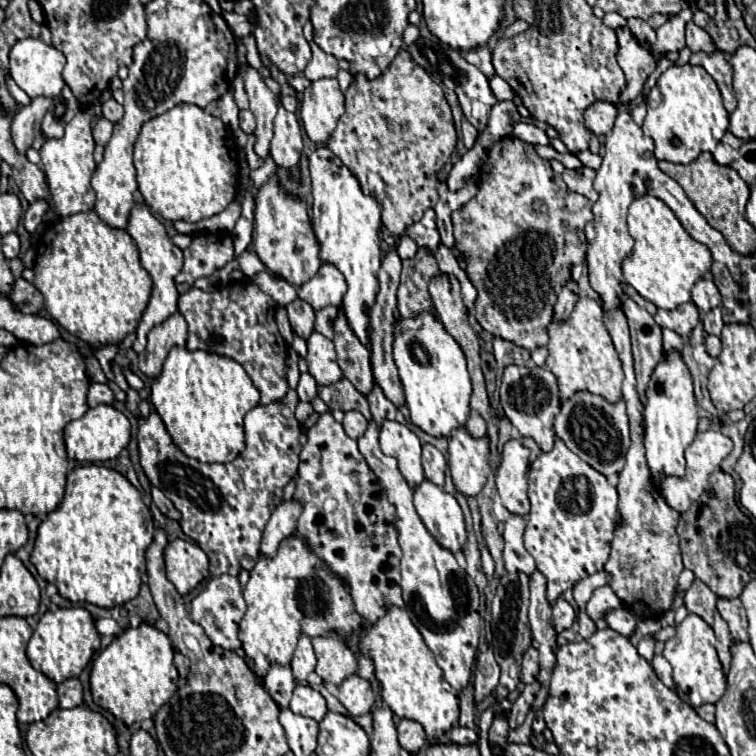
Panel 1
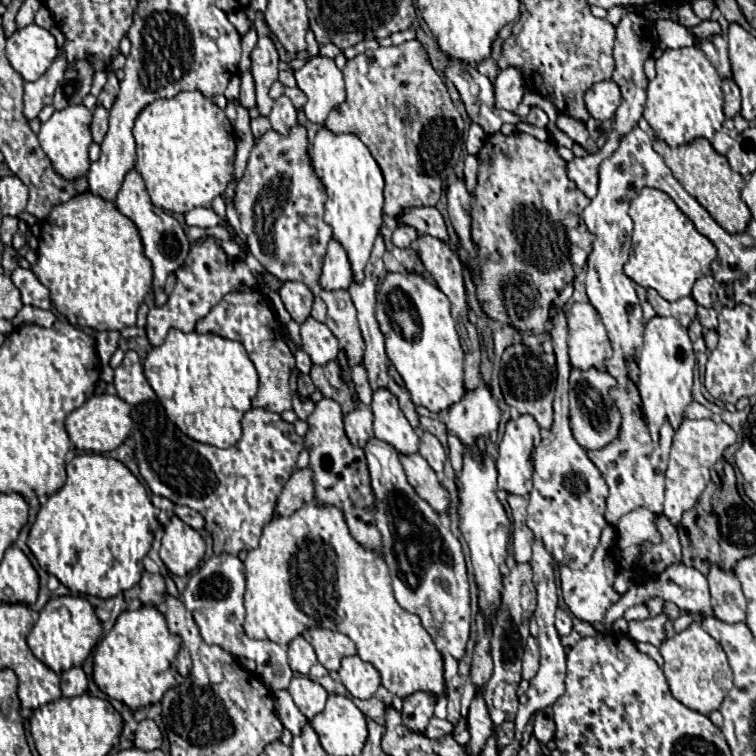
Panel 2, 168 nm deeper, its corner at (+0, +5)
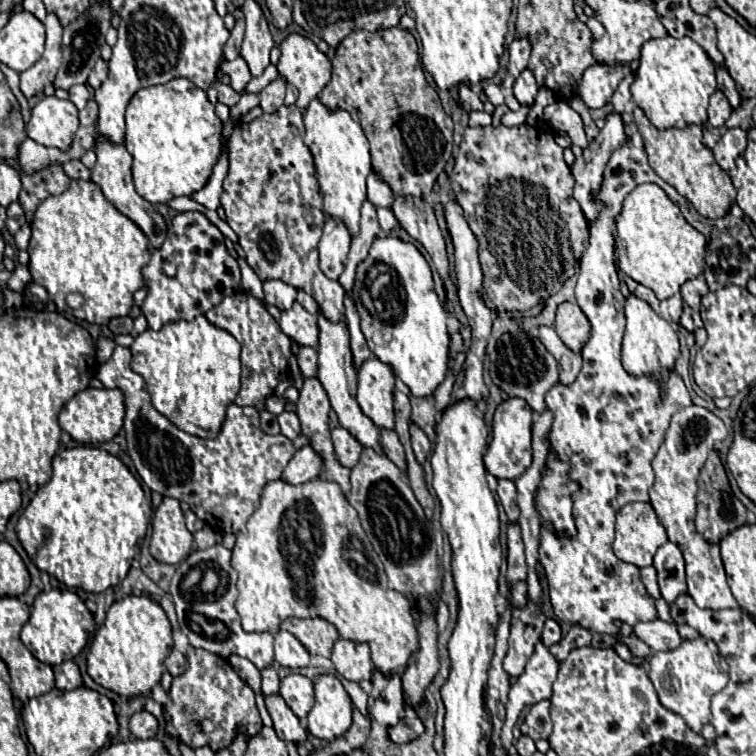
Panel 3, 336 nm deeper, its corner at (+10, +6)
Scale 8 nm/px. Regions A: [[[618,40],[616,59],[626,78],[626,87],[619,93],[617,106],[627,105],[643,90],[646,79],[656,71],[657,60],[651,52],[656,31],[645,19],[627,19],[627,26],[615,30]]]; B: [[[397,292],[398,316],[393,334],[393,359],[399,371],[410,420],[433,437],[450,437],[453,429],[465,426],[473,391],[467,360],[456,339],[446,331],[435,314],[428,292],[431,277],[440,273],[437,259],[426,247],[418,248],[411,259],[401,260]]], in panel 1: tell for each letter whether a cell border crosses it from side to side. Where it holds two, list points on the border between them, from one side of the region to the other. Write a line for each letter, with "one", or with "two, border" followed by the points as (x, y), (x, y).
A: two, border (627, 25), (636, 39), (650, 50)
B: two, border (433, 313), (427, 309), (412, 314), (409, 317), (398, 315)

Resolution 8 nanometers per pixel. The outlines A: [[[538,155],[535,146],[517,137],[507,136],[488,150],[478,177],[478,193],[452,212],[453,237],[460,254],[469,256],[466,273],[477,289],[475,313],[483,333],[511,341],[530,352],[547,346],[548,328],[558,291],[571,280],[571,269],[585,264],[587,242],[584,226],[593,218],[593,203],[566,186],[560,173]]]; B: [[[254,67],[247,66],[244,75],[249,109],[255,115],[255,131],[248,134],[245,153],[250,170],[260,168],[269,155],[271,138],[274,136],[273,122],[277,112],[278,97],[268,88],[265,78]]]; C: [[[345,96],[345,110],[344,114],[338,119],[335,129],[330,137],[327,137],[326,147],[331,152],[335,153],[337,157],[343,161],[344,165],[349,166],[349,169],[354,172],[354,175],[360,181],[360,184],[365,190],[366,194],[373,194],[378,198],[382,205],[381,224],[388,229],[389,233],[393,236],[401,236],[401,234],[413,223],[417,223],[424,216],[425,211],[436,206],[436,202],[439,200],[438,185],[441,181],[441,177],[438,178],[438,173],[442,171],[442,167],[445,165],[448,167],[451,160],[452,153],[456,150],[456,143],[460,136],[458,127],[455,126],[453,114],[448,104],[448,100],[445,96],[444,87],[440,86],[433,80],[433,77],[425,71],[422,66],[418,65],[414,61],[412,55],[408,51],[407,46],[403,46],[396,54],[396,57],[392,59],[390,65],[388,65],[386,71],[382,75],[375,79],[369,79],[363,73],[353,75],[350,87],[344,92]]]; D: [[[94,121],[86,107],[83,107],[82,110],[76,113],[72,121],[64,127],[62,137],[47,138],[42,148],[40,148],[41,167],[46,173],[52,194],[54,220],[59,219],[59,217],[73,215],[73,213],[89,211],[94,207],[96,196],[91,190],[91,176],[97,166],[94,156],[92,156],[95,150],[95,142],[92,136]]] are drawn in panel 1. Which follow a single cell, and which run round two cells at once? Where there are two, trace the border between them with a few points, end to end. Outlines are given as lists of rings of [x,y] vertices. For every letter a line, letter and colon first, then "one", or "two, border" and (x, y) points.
A: one
B: two, border (253, 132), (255, 137), (253, 149), (263, 158)
C: one
D: one

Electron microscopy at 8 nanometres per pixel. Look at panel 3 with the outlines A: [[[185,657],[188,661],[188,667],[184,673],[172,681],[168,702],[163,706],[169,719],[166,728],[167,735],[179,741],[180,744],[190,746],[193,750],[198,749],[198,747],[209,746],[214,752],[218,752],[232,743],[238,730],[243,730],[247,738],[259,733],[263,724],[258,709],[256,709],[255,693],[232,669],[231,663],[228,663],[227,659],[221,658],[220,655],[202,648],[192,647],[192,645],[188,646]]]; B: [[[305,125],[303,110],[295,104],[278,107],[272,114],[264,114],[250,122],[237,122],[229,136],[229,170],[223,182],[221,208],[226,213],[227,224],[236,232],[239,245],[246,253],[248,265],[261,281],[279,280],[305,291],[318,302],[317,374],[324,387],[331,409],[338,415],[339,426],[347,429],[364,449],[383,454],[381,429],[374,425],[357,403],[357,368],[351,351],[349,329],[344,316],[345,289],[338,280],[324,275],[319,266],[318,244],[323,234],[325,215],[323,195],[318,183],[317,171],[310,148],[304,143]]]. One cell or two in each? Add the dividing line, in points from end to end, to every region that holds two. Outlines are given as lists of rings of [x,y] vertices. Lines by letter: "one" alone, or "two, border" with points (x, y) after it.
A: one
B: two, border (319, 310), (328, 319), (333, 321), (342, 318)

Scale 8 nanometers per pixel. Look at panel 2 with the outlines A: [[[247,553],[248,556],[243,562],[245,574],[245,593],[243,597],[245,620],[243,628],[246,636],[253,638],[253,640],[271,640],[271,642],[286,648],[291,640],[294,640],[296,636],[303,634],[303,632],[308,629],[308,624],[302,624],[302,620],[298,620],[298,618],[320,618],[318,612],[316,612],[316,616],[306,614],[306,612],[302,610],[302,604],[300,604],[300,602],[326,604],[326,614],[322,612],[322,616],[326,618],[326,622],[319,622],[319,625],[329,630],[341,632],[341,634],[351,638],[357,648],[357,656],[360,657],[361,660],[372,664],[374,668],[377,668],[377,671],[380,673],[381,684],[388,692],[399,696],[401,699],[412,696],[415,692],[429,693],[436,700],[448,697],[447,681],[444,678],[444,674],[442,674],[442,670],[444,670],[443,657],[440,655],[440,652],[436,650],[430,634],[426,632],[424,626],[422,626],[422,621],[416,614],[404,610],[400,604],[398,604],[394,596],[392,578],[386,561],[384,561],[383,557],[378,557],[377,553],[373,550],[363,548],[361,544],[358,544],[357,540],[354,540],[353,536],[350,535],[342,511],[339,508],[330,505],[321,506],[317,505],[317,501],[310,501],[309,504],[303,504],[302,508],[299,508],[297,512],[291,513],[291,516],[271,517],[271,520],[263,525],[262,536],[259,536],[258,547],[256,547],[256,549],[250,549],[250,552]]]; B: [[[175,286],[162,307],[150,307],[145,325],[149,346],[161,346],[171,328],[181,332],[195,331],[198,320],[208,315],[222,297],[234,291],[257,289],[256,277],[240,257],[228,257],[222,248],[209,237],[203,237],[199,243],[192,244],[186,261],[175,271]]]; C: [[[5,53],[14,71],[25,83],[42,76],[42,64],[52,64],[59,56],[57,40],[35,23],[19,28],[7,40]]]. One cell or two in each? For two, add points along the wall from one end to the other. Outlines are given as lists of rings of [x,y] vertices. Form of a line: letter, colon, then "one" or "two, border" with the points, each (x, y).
A: one
B: one
C: one

